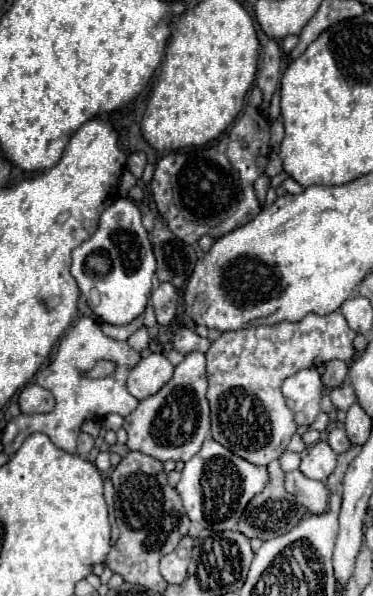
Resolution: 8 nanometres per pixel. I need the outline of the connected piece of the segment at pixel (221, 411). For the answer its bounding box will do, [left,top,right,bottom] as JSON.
[206,312,356,466]

